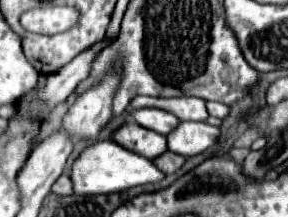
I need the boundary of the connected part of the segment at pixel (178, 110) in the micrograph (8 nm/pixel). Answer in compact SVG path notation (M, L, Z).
M135 97L131 101L131 109L137 107L161 107L163 111L173 113L179 121L205 121L209 117L205 109L205 101L197 97L175 97L175 99Z

